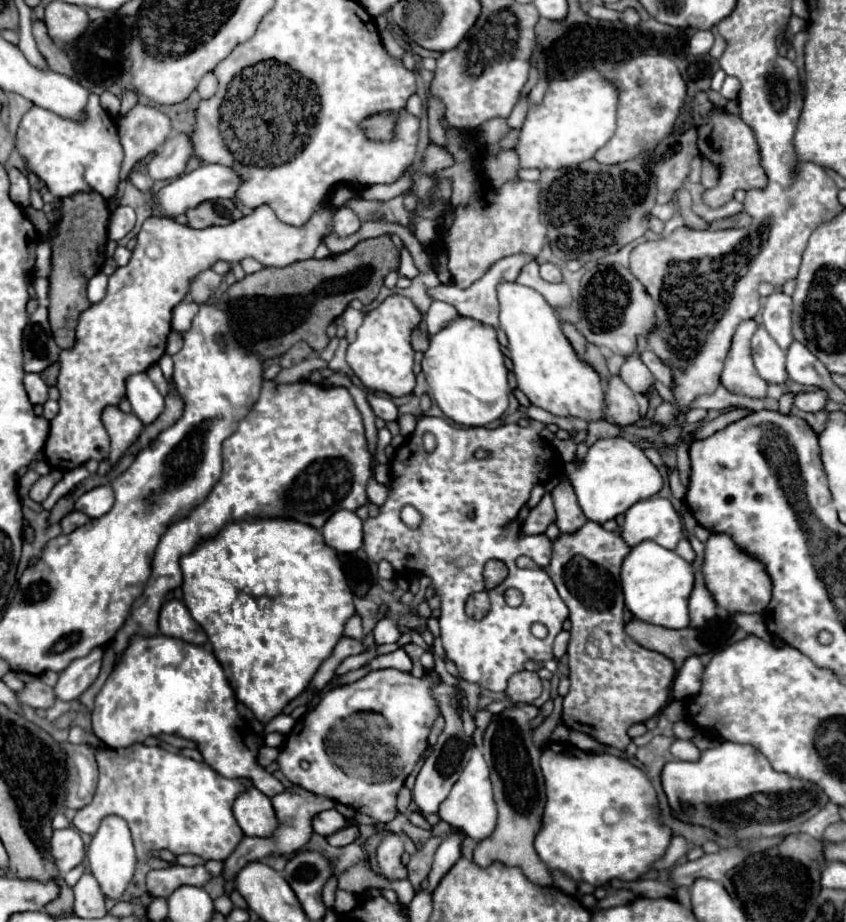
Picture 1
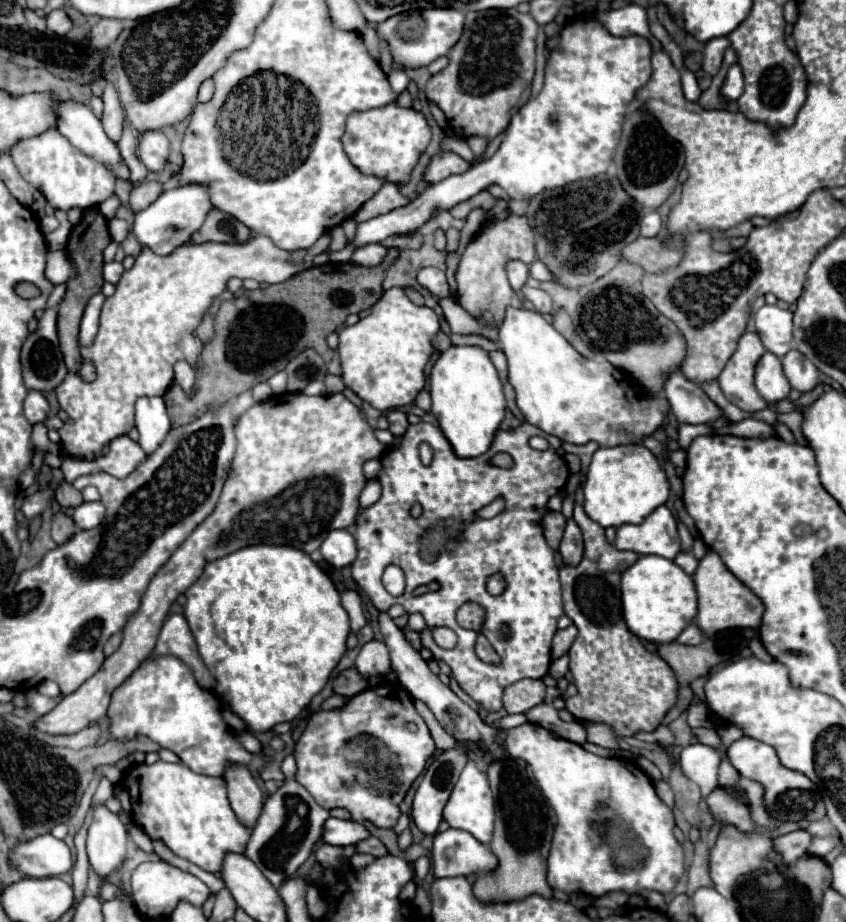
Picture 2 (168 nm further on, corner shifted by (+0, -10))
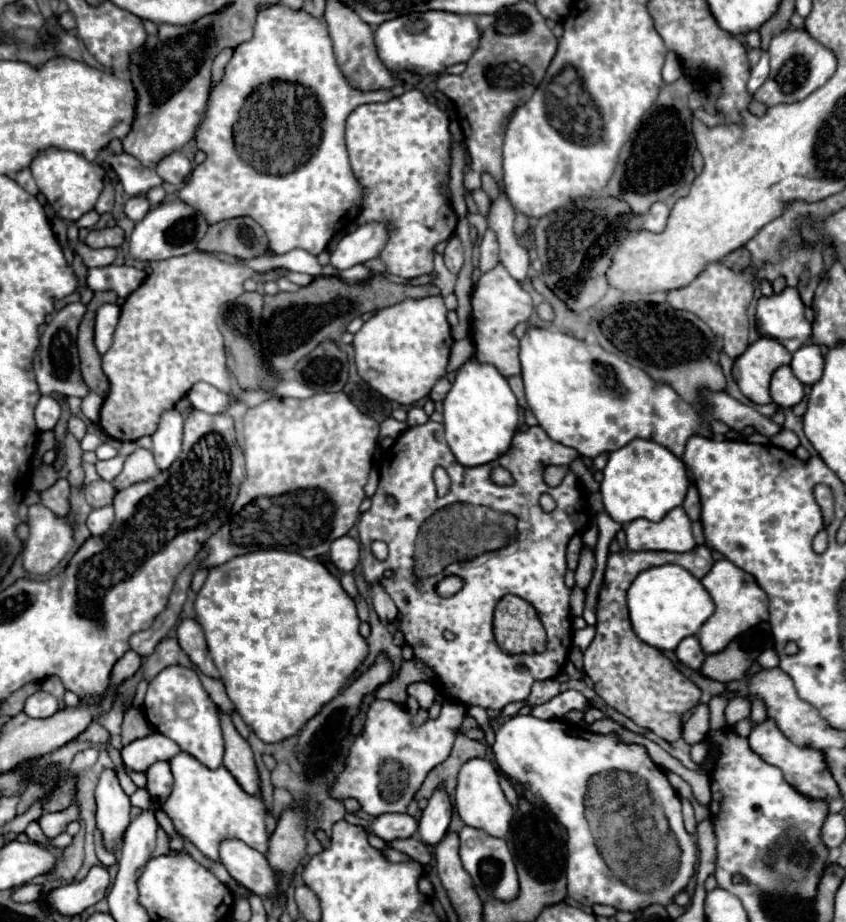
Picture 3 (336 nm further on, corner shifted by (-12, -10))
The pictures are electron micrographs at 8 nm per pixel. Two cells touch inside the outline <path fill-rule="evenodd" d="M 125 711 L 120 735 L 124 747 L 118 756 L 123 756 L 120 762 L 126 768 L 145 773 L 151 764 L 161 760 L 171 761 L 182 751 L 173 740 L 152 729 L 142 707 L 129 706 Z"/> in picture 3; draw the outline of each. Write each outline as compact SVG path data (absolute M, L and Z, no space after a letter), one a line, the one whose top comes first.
M129 706L125 708L125 717L123 717L122 732L120 735L122 746L127 746L133 740L138 738L145 738L152 734L154 729L152 729L149 722L146 720L144 715L144 709L142 707L135 708Z
M153 731L149 736L138 738L127 744L118 756L123 756L120 762L126 768L145 773L151 764L161 760L171 761L171 758L181 751L173 740Z

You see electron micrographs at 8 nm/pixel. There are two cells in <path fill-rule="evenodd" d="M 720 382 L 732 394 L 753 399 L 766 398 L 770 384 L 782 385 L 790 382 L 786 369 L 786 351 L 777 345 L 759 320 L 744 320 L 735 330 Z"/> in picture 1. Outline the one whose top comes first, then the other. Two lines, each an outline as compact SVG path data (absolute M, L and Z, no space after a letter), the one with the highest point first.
M744 320L733 335L720 382L732 394L753 399L767 397L768 384L759 376L752 360L752 337L760 327L759 320Z
M760 325L753 335L751 348L757 373L768 385L790 382L786 369L786 351L777 345L764 326Z

